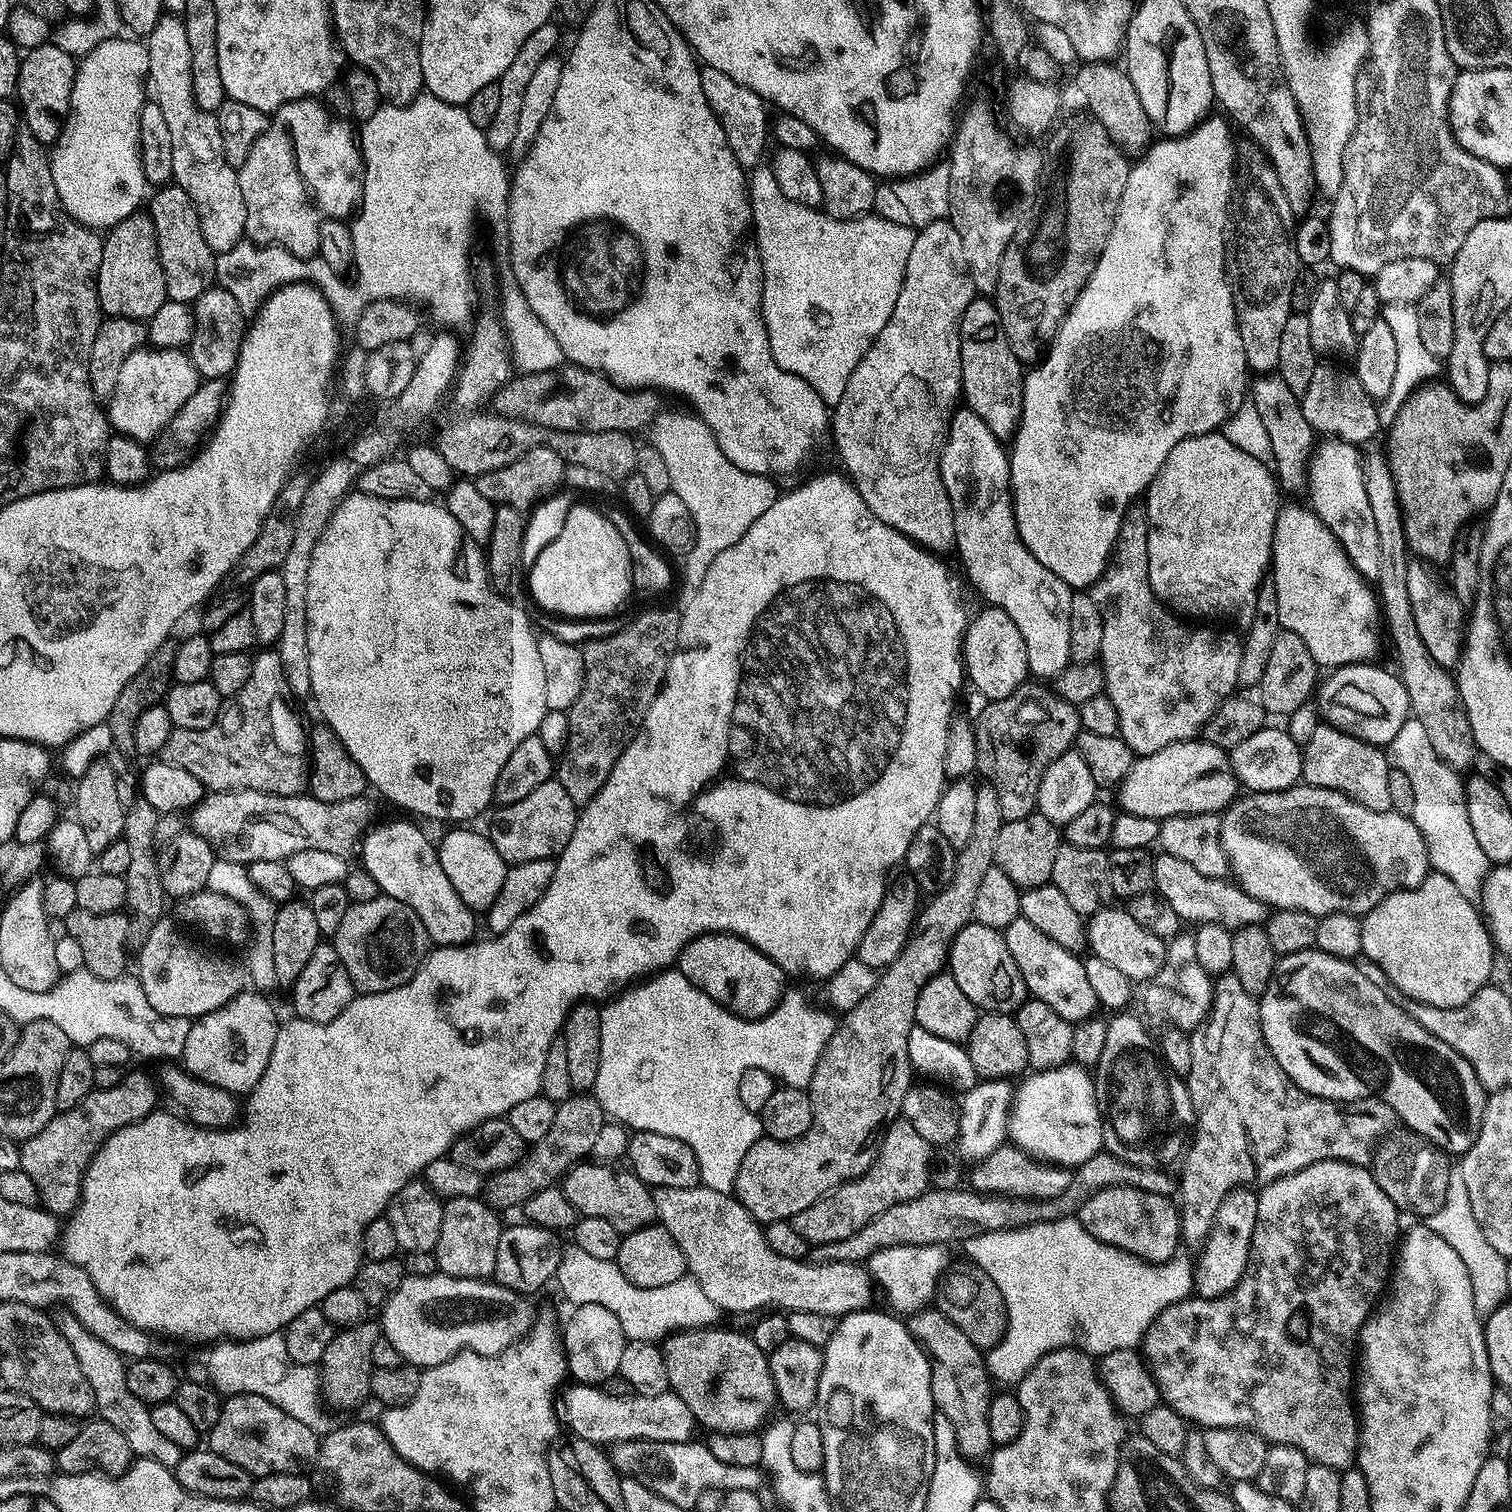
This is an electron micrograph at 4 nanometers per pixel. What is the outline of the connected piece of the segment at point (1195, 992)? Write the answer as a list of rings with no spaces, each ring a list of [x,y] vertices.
[[[1188,930],[1181,931],[1180,935],[1172,937],[1166,944],[1166,958],[1162,970],[1158,970],[1158,974],[1154,974],[1148,980],[1143,981],[1141,990],[1138,992],[1138,1000],[1140,996],[1140,1004],[1144,1007],[1142,1016],[1145,1021],[1160,1024],[1159,1026],[1167,1026],[1170,1028],[1181,1028],[1183,1032],[1191,1033],[1193,1028],[1198,1027],[1206,1017],[1212,1005],[1212,986],[1214,980],[1209,972],[1198,962],[1198,953],[1194,946],[1194,938],[1192,932]]]

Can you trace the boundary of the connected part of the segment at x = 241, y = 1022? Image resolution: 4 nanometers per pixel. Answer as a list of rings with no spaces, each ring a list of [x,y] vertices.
[[[245,990],[224,1008],[193,1022],[182,1057],[184,1071],[203,1084],[213,1084],[233,1094],[247,1094],[256,1088],[270,1062],[278,1027],[276,1012],[265,998],[261,993]]]

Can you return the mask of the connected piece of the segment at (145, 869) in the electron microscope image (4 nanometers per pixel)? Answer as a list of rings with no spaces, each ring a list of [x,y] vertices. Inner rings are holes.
[[[140,798],[134,806],[124,813],[124,835],[122,839],[126,846],[130,846],[130,870],[126,870],[124,881],[126,882],[126,896],[128,903],[126,912],[130,922],[129,945],[139,946],[144,944],[150,931],[160,919],[163,919],[164,906],[168,903],[168,897],[162,890],[161,872],[158,870],[158,845],[156,842],[155,827],[159,812],[154,810],[148,802]]]

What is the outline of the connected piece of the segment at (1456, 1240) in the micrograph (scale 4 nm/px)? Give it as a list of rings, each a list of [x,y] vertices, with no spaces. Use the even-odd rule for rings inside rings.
[[[1459,1174],[1450,1178],[1444,1205],[1434,1214],[1423,1217],[1422,1223],[1434,1230],[1438,1238],[1446,1238],[1446,1242],[1454,1246],[1458,1258],[1462,1258],[1466,1274],[1470,1274],[1470,1290],[1474,1290],[1474,1310],[1481,1318],[1494,1314],[1494,1310],[1498,1310],[1498,1306],[1502,1306],[1510,1296],[1510,1290],[1506,1286],[1506,1266],[1509,1261],[1498,1254],[1490,1242],[1486,1242],[1482,1226],[1478,1226],[1478,1218],[1474,1218],[1474,1210],[1470,1210],[1470,1194],[1466,1194],[1466,1182],[1462,1182]]]

